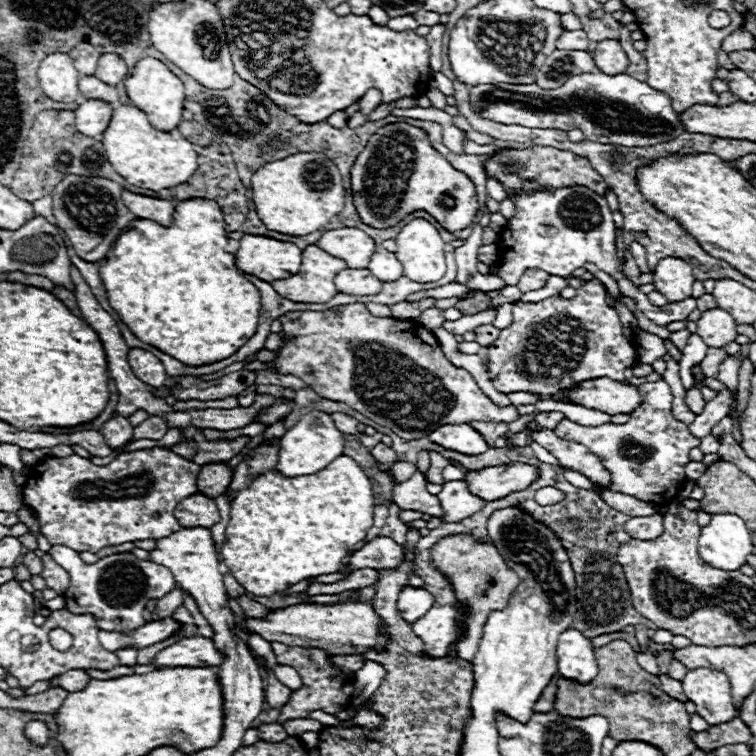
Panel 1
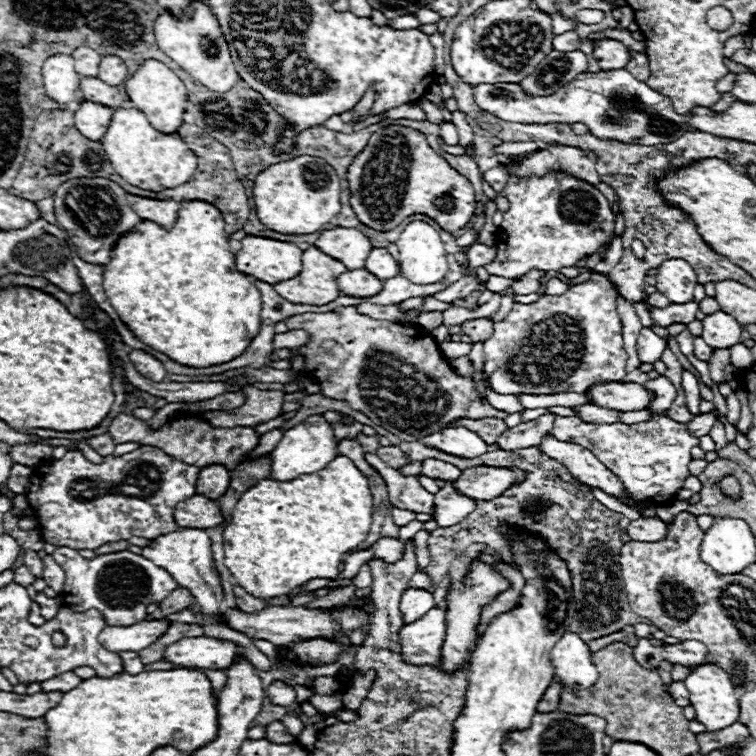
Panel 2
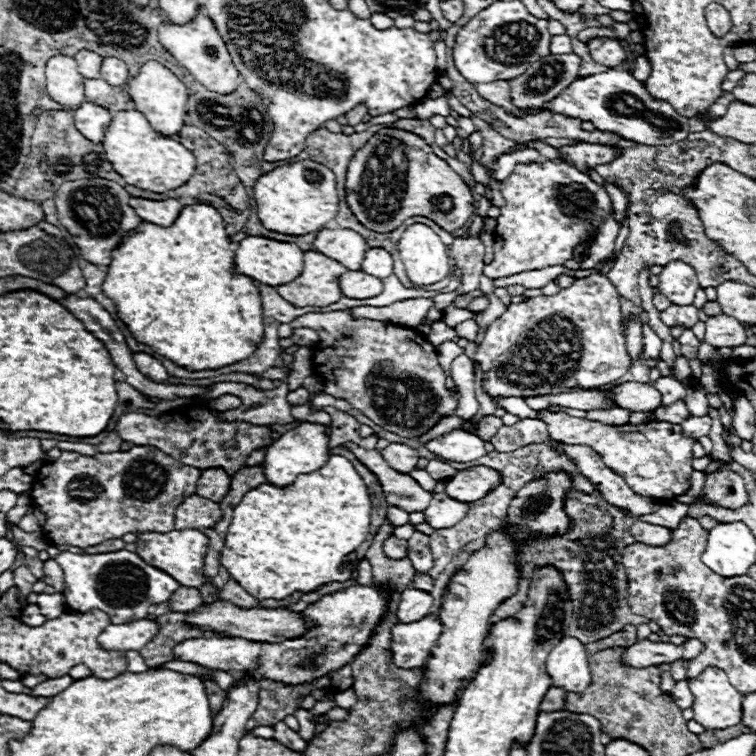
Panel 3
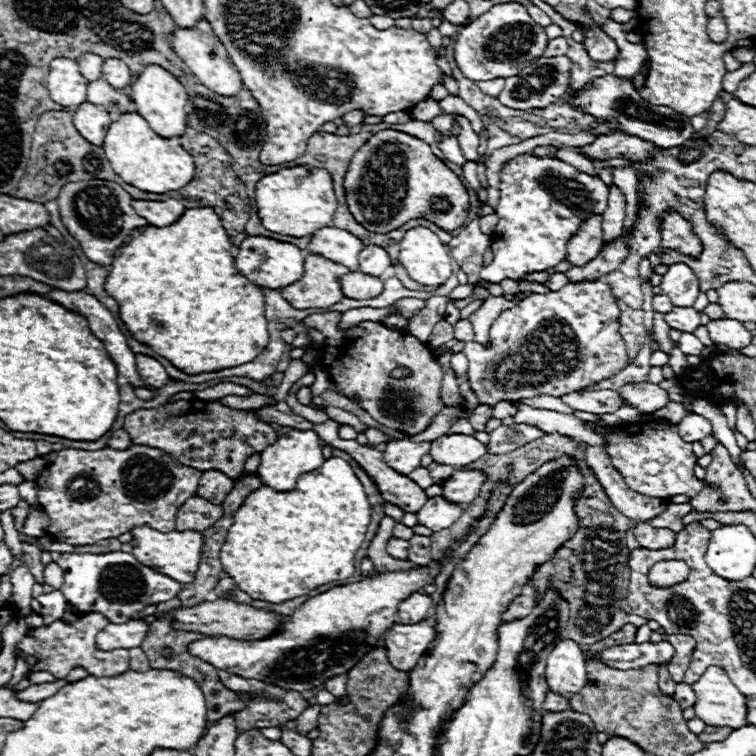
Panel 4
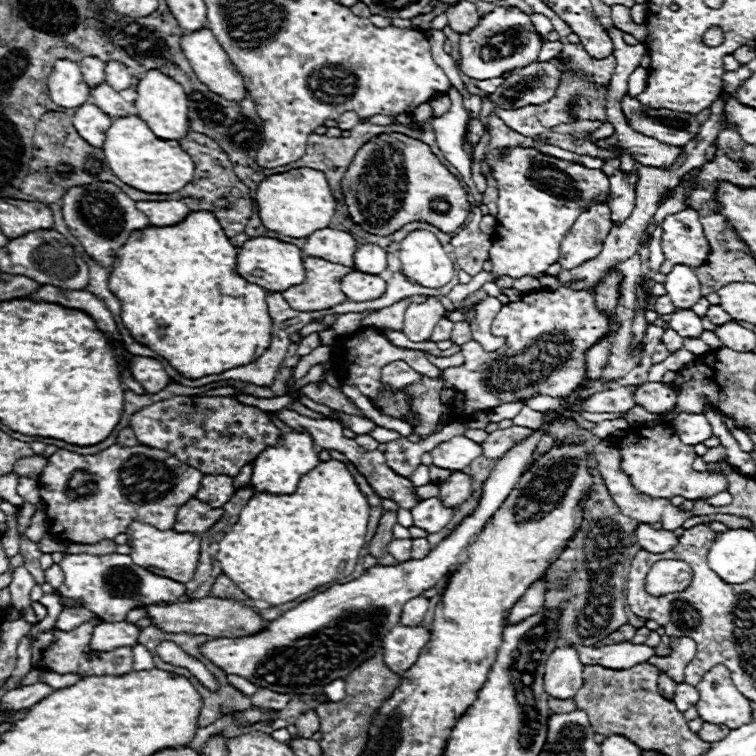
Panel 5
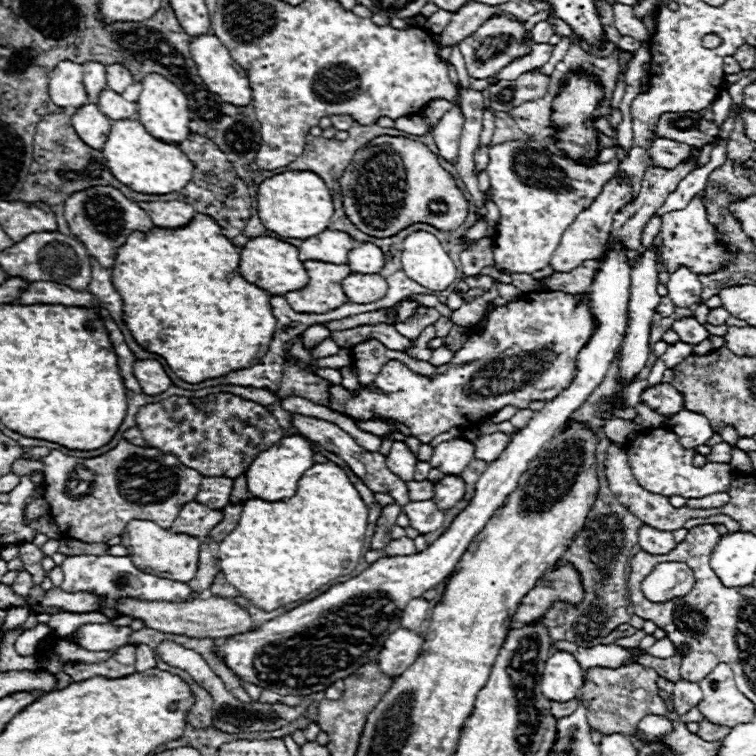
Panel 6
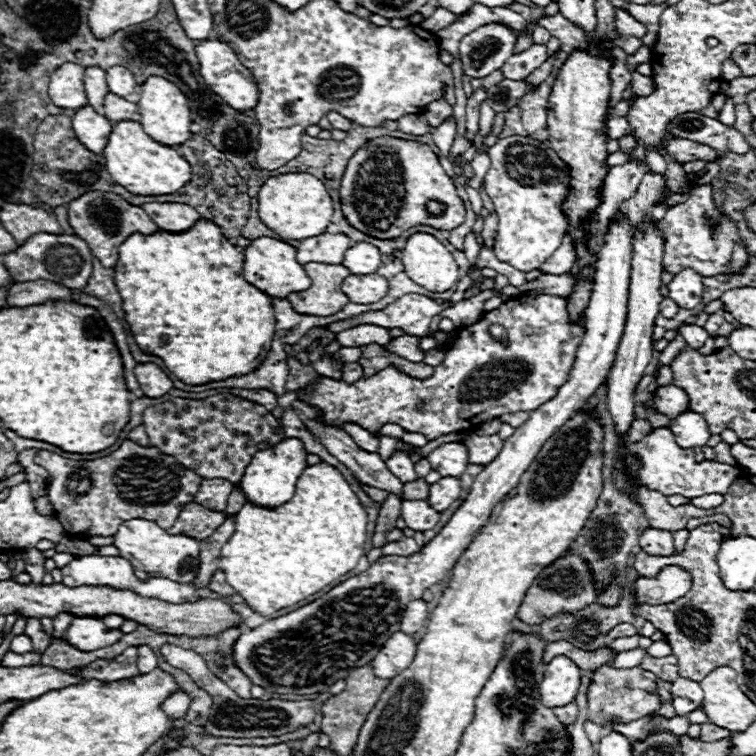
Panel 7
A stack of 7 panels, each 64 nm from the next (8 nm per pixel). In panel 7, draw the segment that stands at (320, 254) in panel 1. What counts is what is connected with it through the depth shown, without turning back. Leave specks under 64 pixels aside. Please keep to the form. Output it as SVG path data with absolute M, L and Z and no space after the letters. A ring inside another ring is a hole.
M310 262L304 264L306 274L310 276L312 284L304 292L294 292L286 298L298 314L310 316L330 316L346 306L348 298L340 290L342 282L350 276L350 270L342 264L318 264Z

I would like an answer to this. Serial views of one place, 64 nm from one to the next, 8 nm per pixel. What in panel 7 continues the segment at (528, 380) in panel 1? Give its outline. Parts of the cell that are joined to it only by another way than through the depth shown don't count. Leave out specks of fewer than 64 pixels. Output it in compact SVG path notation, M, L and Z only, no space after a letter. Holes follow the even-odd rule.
M518 296L516 300L506 300L506 304L492 312L484 312L478 322L458 328L454 342L446 348L446 356L436 366L432 378L416 380L400 374L392 366L354 384L318 376L302 388L298 400L312 404L320 412L316 420L328 426L342 428L346 422L352 422L378 436L378 430L390 422L400 424L406 432L422 432L428 440L434 440L442 434L472 430L476 424L506 412L532 412L554 398L570 374L582 336L584 322L578 326L570 324L566 298ZM494 322L508 330L508 348L502 348L488 336L488 326Z

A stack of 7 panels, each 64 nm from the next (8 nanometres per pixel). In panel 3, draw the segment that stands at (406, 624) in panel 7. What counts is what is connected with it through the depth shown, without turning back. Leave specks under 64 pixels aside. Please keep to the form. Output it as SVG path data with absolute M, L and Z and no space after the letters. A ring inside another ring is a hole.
M408 588L402 592L396 616L400 622L418 622L430 612L430 606L432 606L432 596L428 592Z

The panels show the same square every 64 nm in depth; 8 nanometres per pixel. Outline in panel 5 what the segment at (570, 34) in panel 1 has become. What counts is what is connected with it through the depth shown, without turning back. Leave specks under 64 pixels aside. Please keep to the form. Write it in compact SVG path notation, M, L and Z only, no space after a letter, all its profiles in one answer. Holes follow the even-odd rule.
M544 42L542 44L542 48L540 48L540 52L538 52L538 62L542 60L542 62L548 62L550 58L554 58L560 50L564 48L564 44L562 42Z

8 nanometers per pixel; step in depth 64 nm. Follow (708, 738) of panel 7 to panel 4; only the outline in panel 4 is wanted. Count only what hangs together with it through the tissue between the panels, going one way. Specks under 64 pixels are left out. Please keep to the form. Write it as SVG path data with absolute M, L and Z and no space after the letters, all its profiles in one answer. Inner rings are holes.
M706 726L706 730L702 734L698 734L698 738L702 738L702 742L710 744L710 742L720 742L722 738L728 738L732 730L730 728L718 728L718 726Z

